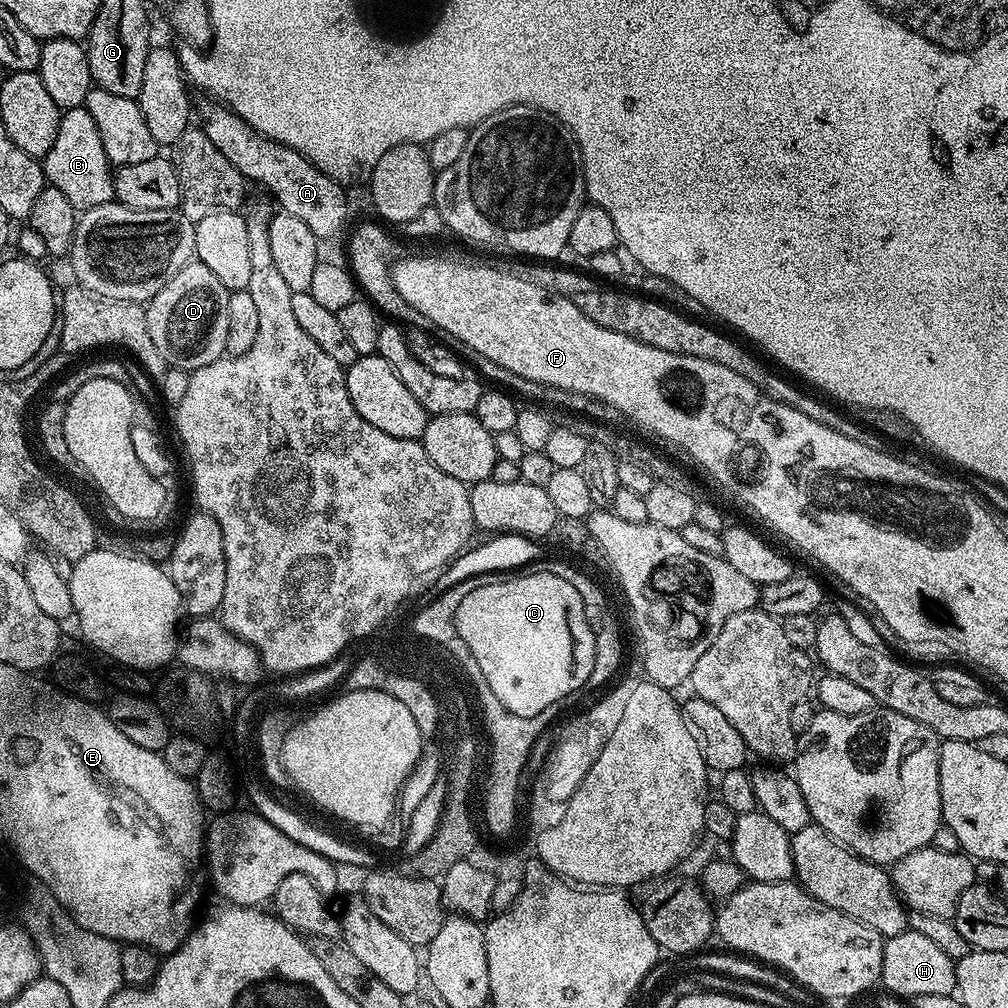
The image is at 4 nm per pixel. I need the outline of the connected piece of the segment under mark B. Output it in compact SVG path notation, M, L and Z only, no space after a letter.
M69 108L61 115L54 146L43 156L42 167L47 183L62 190L70 206L77 210L113 203L114 168L108 163L106 150L102 150L102 134L98 134L98 126L94 126L94 118L90 118L87 108Z

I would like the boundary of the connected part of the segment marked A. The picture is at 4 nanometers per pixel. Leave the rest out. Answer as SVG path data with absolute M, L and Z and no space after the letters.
M215 102L204 103L208 104L202 105L201 108L199 105L198 108L199 127L204 129L206 138L210 138L210 142L214 142L218 150L222 150L223 156L230 161L230 166L234 166L234 170L238 170L238 174L242 174L245 181L252 183L253 180L254 183L261 184L280 203L279 207L283 211L294 214L294 218L302 218L302 222L306 222L306 226L310 226L310 230L314 230L314 234L321 241L328 240L343 230L344 223L348 220L348 200L344 197L345 189L341 185L331 180L326 174L322 174L322 170L318 170L318 166L311 164L302 154L298 154L298 150L273 140L267 140L261 132L253 130L232 109Z

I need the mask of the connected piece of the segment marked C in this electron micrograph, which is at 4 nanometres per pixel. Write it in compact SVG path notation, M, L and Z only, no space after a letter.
M538 573L520 580L512 580L512 584L496 584L496 588L480 588L480 592L472 592L464 604L460 604L460 632L464 632L464 640L472 644L472 652L476 652L476 660L480 660L480 668L484 668L484 676L488 676L492 688L496 688L498 696L495 698L506 706L514 714L525 718L546 710L551 704L559 705L571 692L576 692L580 687L587 685L591 678L591 667L594 666L596 633L594 624L587 620L584 613L584 604L578 591L574 590L569 582L563 578L555 577L554 574Z

